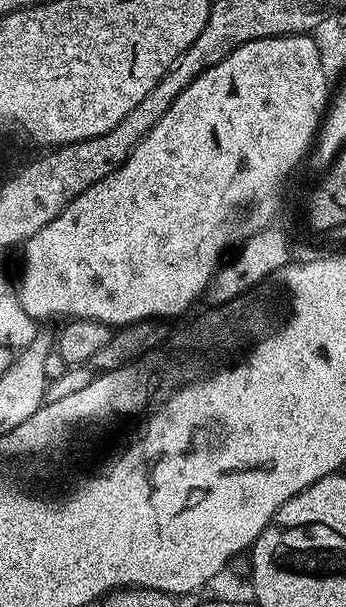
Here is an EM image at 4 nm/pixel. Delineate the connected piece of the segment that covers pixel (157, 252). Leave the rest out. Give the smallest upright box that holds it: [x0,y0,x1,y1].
[17,34,329,329]

